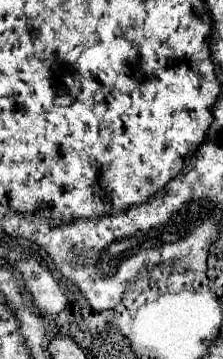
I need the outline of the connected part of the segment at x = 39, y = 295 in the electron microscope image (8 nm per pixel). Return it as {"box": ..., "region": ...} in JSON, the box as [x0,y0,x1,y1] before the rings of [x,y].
{"box":[16,258,68,314],"region":[[[34,258],[16,262],[16,268],[22,270],[22,276],[24,276],[24,282],[26,282],[26,290],[32,294],[34,304],[42,312],[58,314],[60,310],[64,310],[68,306],[68,298],[60,290],[60,286],[54,280],[54,276],[44,266],[40,266]]]}

